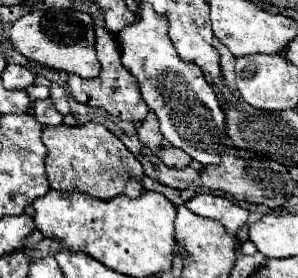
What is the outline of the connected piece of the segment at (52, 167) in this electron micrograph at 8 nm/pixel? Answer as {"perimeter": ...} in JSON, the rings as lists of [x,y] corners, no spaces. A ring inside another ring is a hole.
{"perimeter":[[[86,123],[86,125],[78,125],[78,127],[68,127],[68,125],[44,127],[42,129],[42,141],[48,149],[46,175],[48,175],[48,181],[50,181],[52,189],[56,189],[56,191],[74,191],[74,189],[78,189],[78,191],[82,191],[90,197],[96,197],[96,199],[112,199],[116,195],[128,195],[128,197],[142,195],[140,181],[144,177],[144,169],[142,169],[140,161],[104,125]]]}

